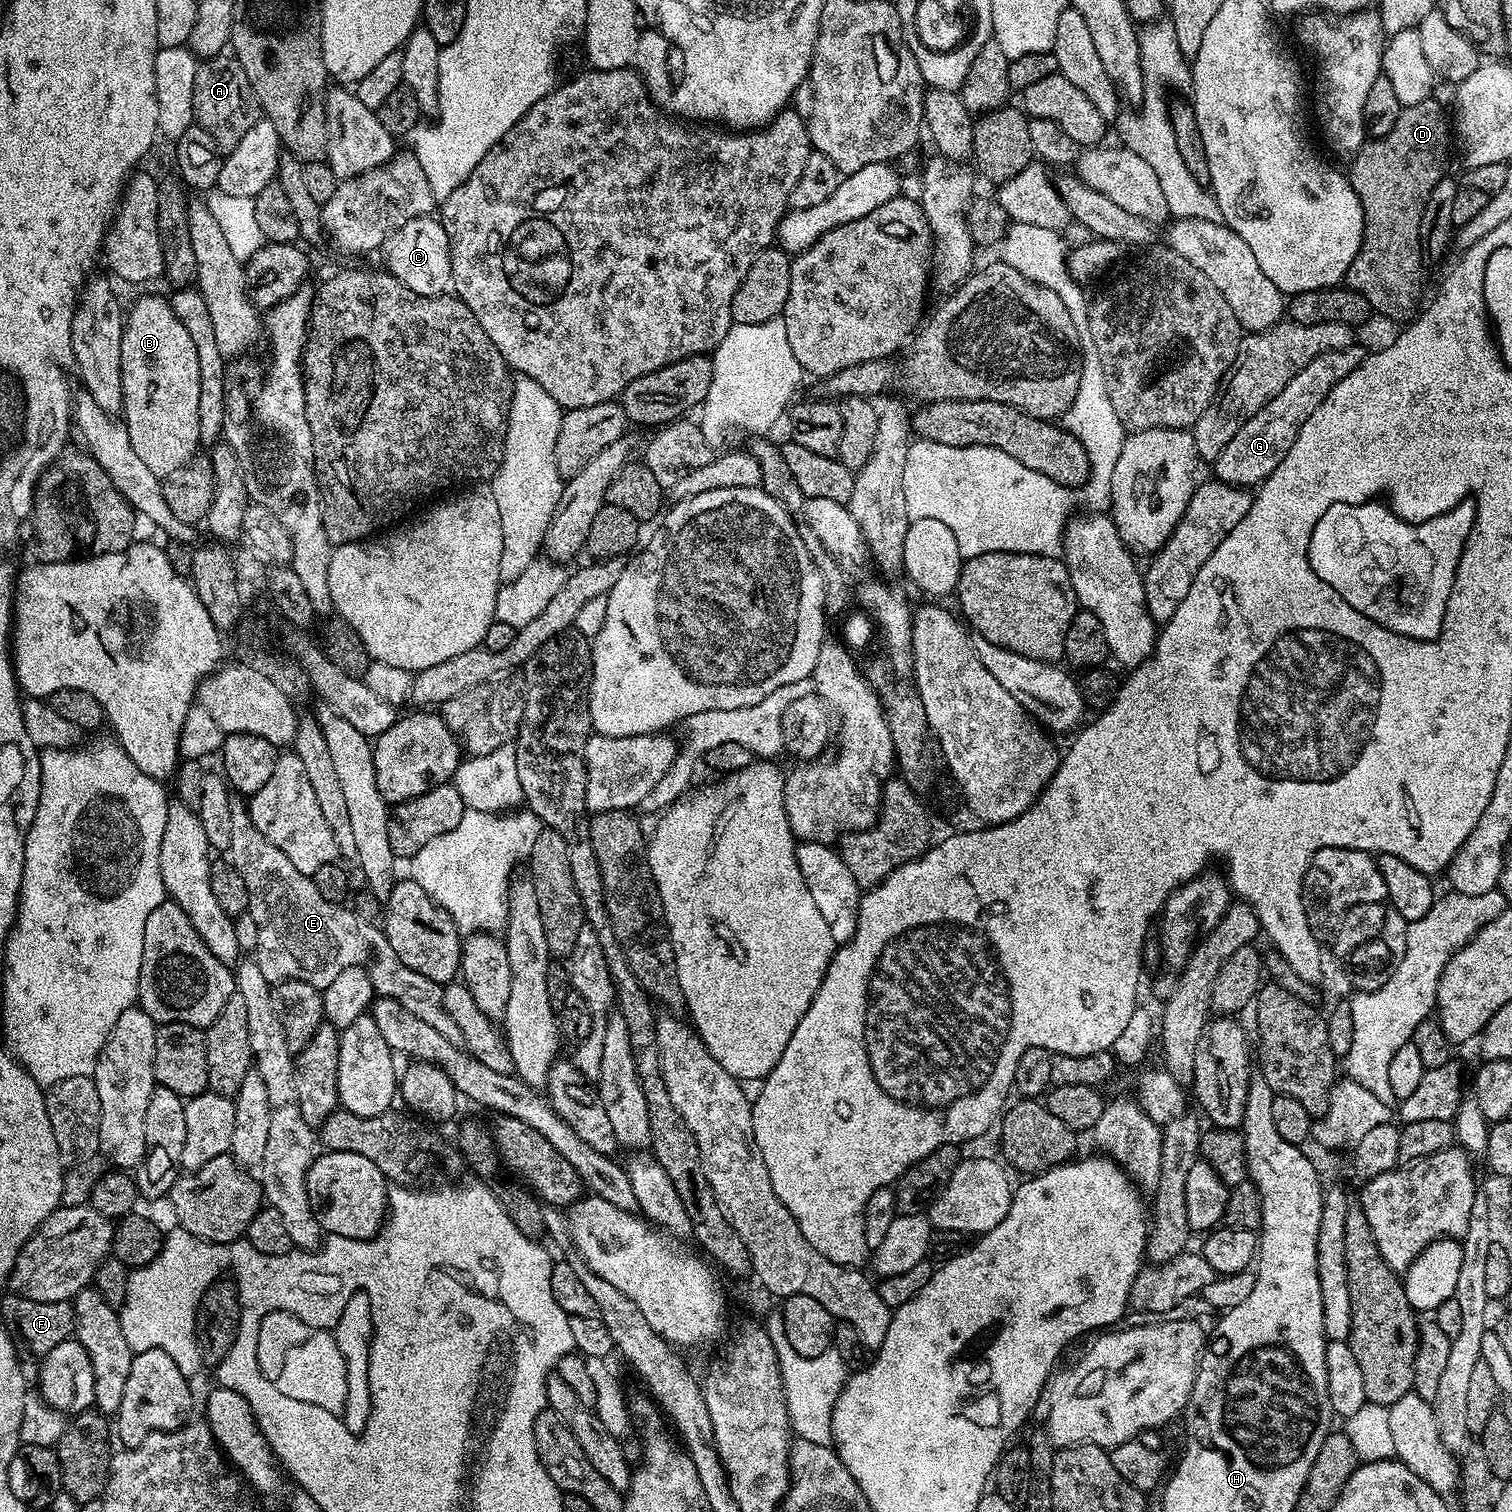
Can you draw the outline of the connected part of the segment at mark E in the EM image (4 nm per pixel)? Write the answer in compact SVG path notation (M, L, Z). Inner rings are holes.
M234 798L230 802L230 846L226 850L227 859L242 874L242 882L246 882L248 891L248 912L253 916L258 926L258 944L254 951L254 959L258 970L262 970L262 975L266 977L271 985L281 984L283 980L297 980L306 982L315 988L324 989L342 974L342 970L351 968L365 968L370 974L372 991L377 997L385 996L410 1010L414 1018L422 1018L422 1022L427 1022L429 1026L434 1026L442 1038L450 1042L460 1044L462 1037L454 1018L446 1014L444 1009L444 988L434 983L426 974L418 974L418 970L410 970L406 962L394 954L394 946L384 937L383 931L372 924L367 924L364 920L359 920L348 906L341 906L334 902L326 902L322 894L318 894L318 886L314 886L311 876L302 874L278 846L270 843L265 836L254 826L248 816L248 809L245 801Z

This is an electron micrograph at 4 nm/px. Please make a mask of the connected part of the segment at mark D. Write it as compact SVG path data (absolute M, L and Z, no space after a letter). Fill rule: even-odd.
M1429 98L1409 108L1401 107L1398 122L1394 122L1390 134L1365 139L1364 145L1351 157L1352 172L1349 171L1347 177L1354 186L1354 194L1358 194L1358 200L1362 202L1364 241L1354 262L1350 262L1346 284L1358 294L1362 294L1366 302L1370 302L1377 317L1385 316L1388 320L1408 322L1417 315L1421 307L1420 291L1424 288L1424 267L1426 267L1420 249L1422 210L1426 206L1426 198L1430 198L1430 190L1434 190L1434 186L1438 186L1438 182L1445 179L1448 140L1450 144L1449 113L1448 116L1444 113L1443 106L1436 98Z

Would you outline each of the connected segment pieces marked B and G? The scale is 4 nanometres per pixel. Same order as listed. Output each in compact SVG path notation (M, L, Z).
M140 296L132 304L132 309L127 309L124 317L124 333L122 334L122 382L124 383L124 411L122 423L130 434L130 446L142 458L144 465L161 478L171 478L180 472L197 455L200 443L200 427L198 426L198 386L200 385L200 367L198 366L198 350L194 350L194 338L190 338L186 326L178 322L171 303L160 296Z
M1353 346L1327 352L1314 358L1310 366L1298 370L1298 374L1294 374L1294 378L1290 378L1290 382L1286 382L1286 386L1282 386L1282 390L1278 390L1278 394L1274 394L1274 398L1270 398L1270 402L1266 402L1266 406L1262 406L1258 414L1254 414L1254 418L1245 422L1238 434L1230 438L1230 442L1226 442L1226 450L1222 450L1222 454L1218 454L1214 462L1215 479L1233 486L1263 484L1274 470L1274 466L1282 462L1286 450L1290 450L1290 446L1296 440L1298 430L1304 425L1306 418L1310 418L1310 414L1322 402L1322 398L1326 398L1332 387L1342 382L1342 378L1346 378L1350 370L1354 370L1363 362L1365 353L1359 352L1358 348Z

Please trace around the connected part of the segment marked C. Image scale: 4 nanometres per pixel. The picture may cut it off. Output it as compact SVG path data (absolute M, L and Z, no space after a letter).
M435 215L416 216L394 234L388 236L382 249L387 271L396 276L414 294L443 296L452 282L452 255L448 249L448 235Z

